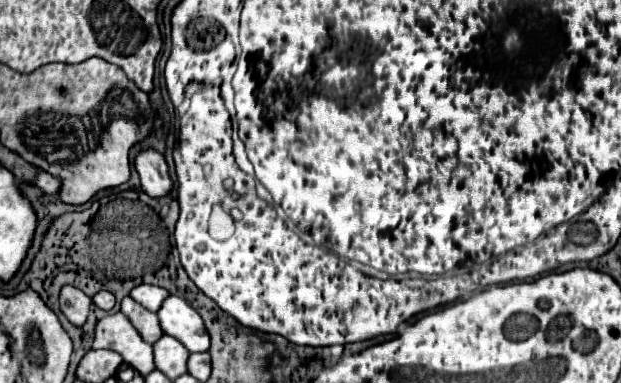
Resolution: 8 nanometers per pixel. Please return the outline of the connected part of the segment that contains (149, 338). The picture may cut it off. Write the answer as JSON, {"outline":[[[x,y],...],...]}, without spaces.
{"outline":[[[132,297],[122,299],[122,313],[132,321],[132,325],[138,329],[140,337],[146,343],[156,343],[162,337],[162,329],[158,325],[158,315],[150,313],[148,309],[142,309]]]}

